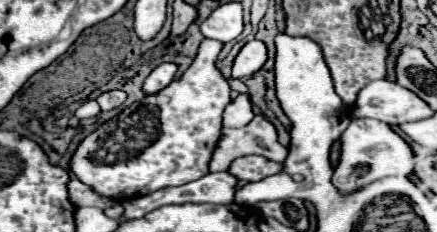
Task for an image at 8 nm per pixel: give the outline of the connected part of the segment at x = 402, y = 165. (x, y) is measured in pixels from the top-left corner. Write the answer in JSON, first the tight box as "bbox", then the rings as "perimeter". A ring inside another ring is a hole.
{"bbox":[333,119,413,195],"perimeter":[[[353,119],[349,127],[341,135],[341,159],[333,173],[333,185],[339,193],[347,195],[365,187],[381,177],[389,177],[393,173],[409,175],[413,171],[413,153],[411,147],[383,121],[375,119]]]}

